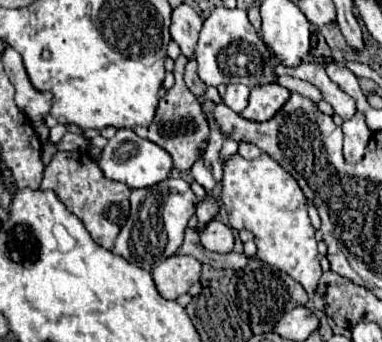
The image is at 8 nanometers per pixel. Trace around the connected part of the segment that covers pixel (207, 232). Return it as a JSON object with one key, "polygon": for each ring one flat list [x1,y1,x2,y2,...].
{"polygon":[[214,219,206,225,204,231,200,231,200,241,208,251,230,253,234,249,234,231,232,227]]}

